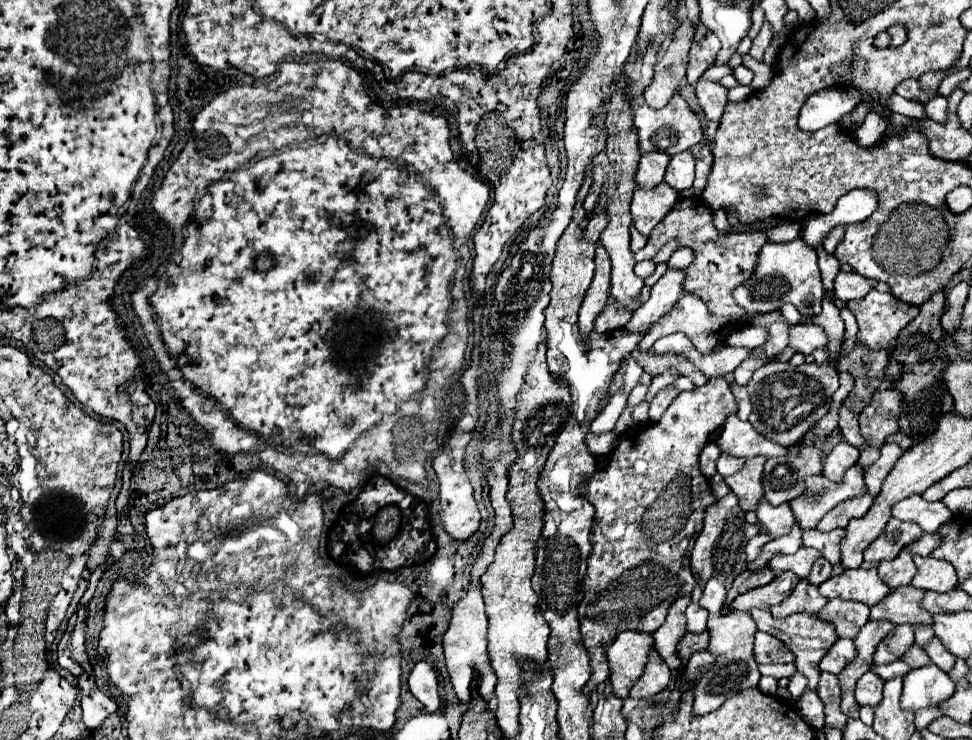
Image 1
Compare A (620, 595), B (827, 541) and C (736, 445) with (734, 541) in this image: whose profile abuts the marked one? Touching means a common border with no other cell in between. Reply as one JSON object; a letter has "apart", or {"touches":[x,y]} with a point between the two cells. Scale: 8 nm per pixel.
{"A":{"touches":[699,534]},"B":"apart","C":"apart"}

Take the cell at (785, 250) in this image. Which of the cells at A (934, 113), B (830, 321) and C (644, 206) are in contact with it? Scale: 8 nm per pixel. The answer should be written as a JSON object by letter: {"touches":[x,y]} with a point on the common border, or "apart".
{"A":"apart","B":{"touches":[820,312]},"C":"apart"}

